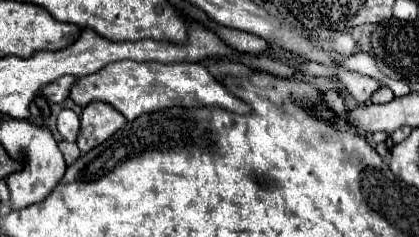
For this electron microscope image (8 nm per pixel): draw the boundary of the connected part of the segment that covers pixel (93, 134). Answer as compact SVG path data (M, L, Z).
M93 102L83 108L81 112L81 132L77 136L77 146L85 154L91 148L105 142L109 136L115 134L127 120L121 112L113 110L113 106L105 102Z

